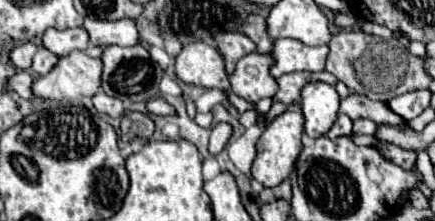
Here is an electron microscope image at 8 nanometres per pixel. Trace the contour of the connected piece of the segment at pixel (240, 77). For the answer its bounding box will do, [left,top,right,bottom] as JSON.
[229,53,277,103]

